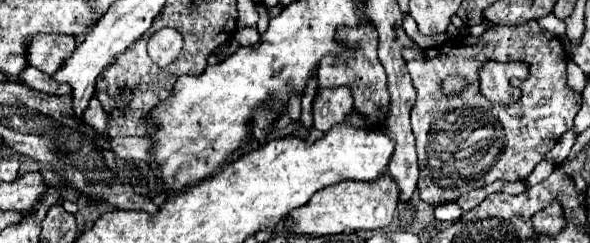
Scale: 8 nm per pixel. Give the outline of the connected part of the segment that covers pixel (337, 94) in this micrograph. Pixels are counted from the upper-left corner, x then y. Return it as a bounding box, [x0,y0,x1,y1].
[313,88,351,132]

